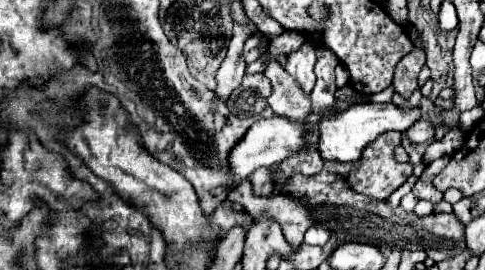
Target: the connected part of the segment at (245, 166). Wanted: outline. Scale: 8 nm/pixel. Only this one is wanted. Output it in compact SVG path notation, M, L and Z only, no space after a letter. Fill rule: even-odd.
M271 117L271 119L259 119L255 121L247 133L241 137L241 141L235 143L235 147L229 151L227 157L227 167L229 167L229 175L235 181L247 179L255 169L259 167L271 167L271 165L279 165L285 157L289 157L291 153L295 153L299 147L303 145L303 125L289 121L285 117Z

